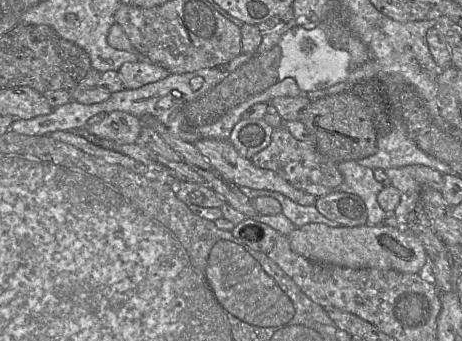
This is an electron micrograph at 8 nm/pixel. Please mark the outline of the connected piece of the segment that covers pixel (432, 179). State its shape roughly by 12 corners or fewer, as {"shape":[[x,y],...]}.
{"shape":[[423,165],[385,170],[401,193],[394,216],[405,228],[426,188],[442,190],[443,174]]}

